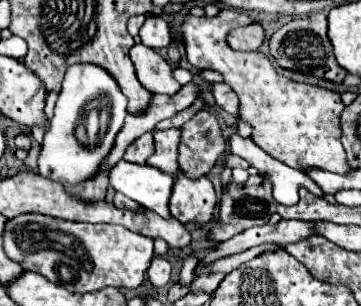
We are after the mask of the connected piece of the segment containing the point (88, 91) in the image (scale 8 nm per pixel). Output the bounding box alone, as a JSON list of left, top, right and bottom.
[39,64,127,184]

